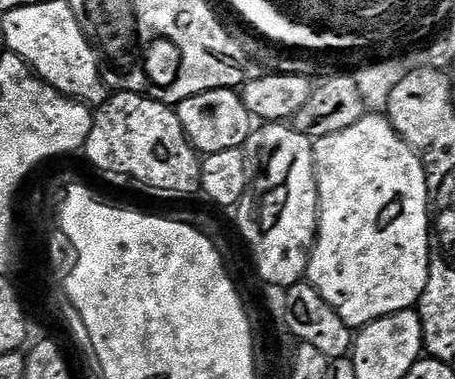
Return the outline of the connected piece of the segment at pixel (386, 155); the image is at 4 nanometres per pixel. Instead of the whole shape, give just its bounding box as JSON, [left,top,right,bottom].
[306,115,432,331]

